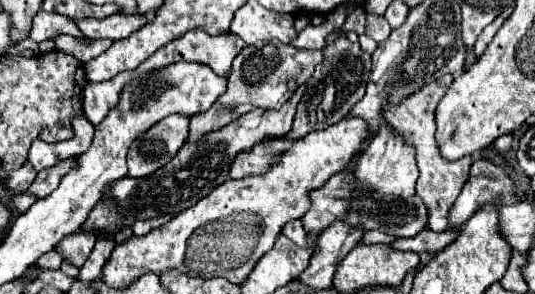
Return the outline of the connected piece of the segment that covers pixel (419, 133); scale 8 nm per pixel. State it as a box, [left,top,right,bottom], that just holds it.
[384,76,472,232]

